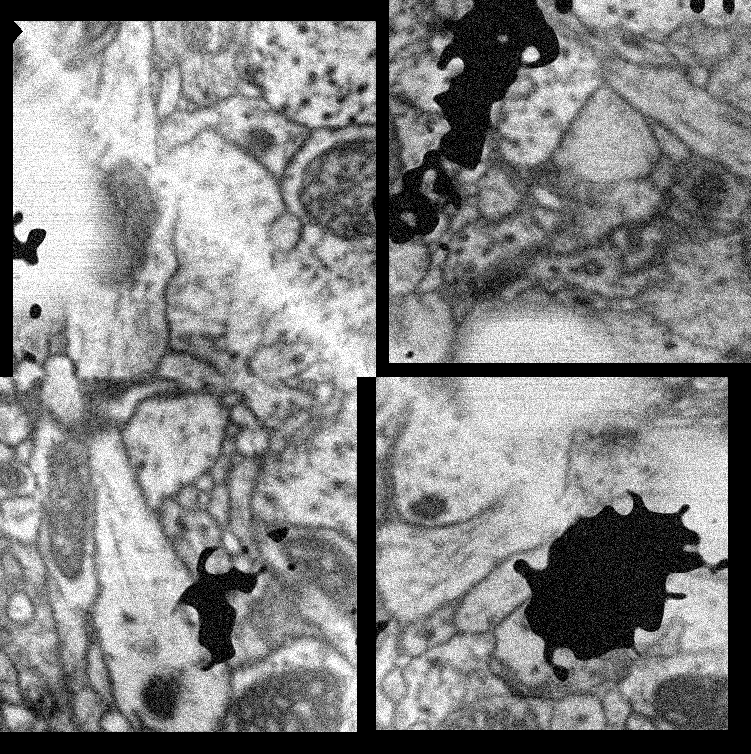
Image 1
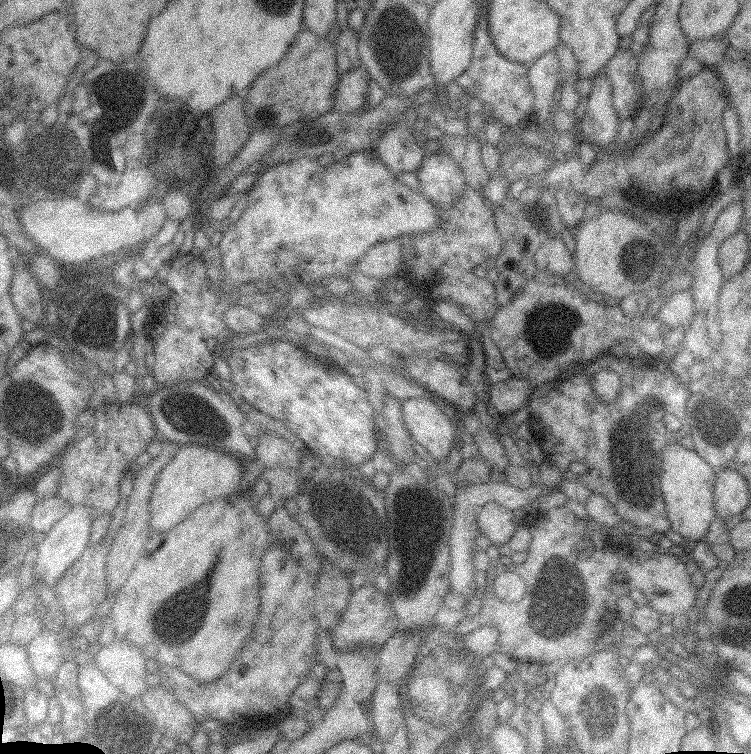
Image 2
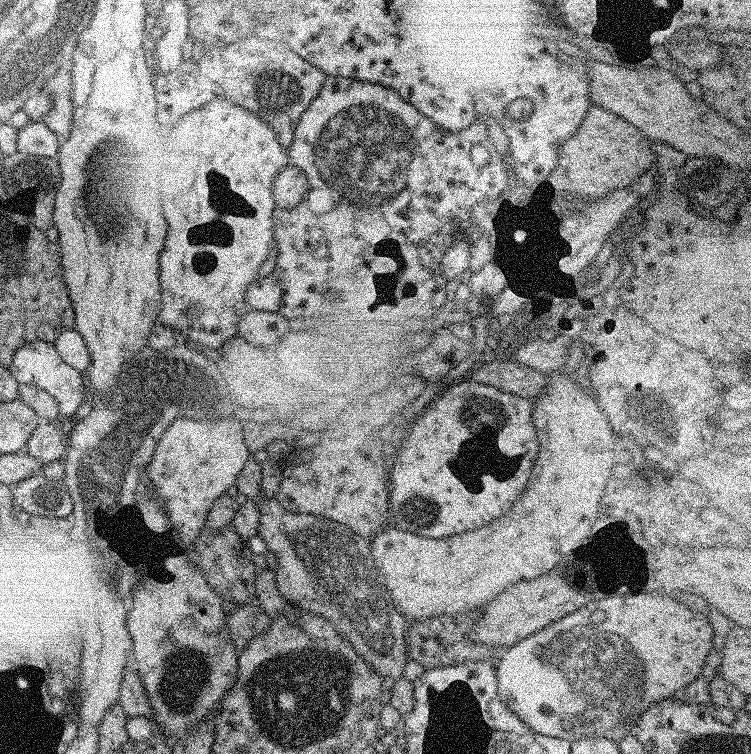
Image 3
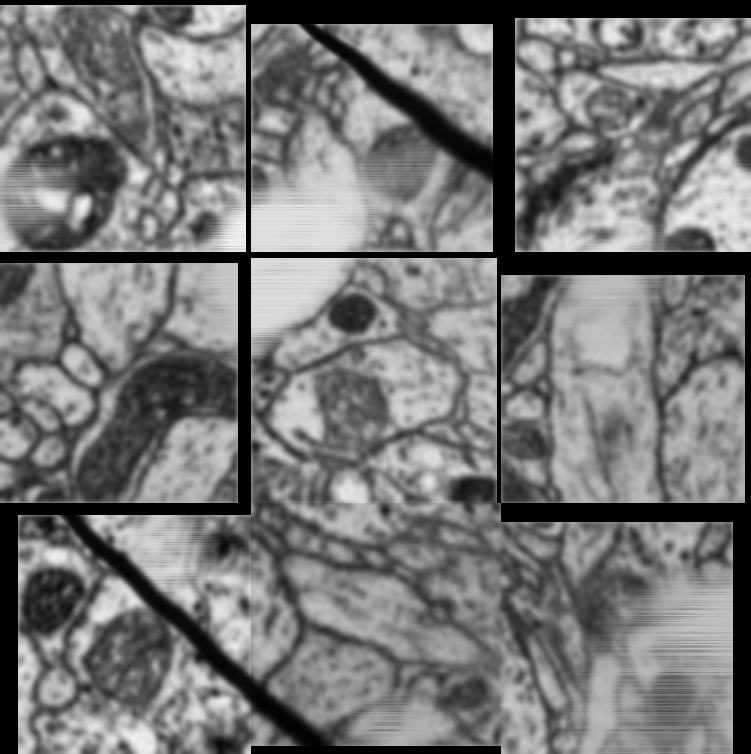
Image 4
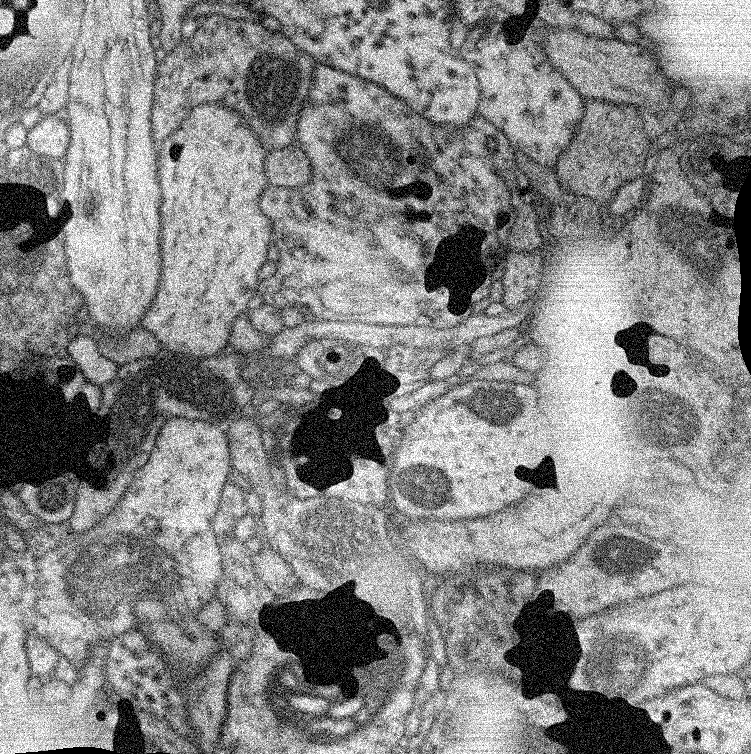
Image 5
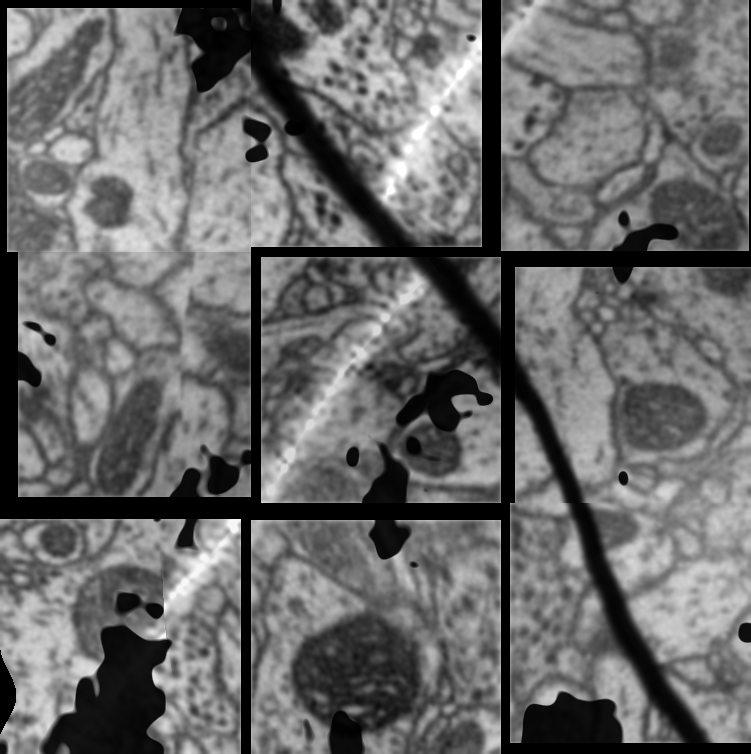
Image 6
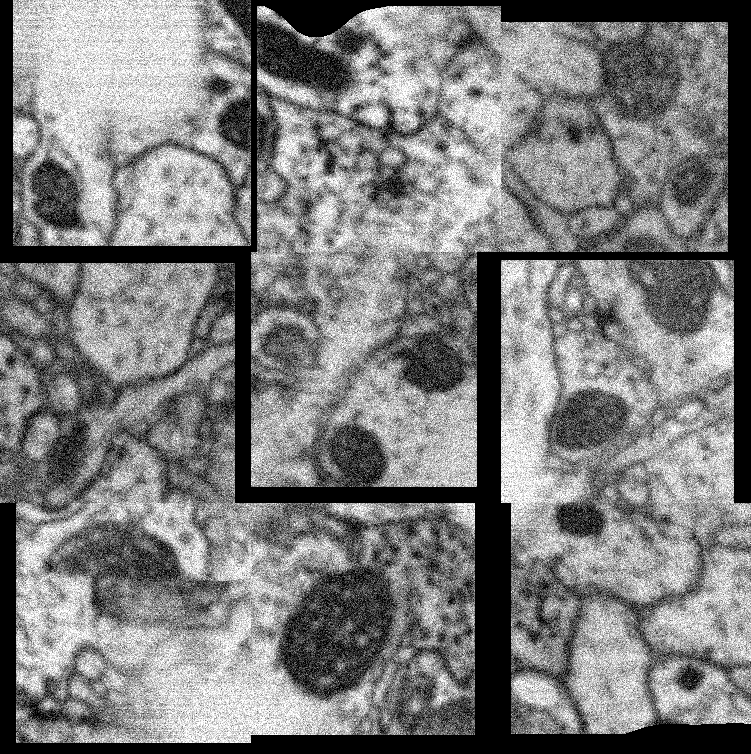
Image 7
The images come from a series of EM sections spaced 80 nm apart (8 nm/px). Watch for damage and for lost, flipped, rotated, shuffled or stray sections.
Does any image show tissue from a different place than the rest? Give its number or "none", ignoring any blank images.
2

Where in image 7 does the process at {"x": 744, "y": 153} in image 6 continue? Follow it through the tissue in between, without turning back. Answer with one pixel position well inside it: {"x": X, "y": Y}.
{"x": 689, "y": 195}

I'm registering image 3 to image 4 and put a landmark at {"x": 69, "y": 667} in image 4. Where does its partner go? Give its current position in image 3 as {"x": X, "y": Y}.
{"x": 299, "y": 159}

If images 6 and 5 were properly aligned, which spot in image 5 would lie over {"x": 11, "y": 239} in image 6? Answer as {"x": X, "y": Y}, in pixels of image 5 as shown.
{"x": 10, "y": 254}

